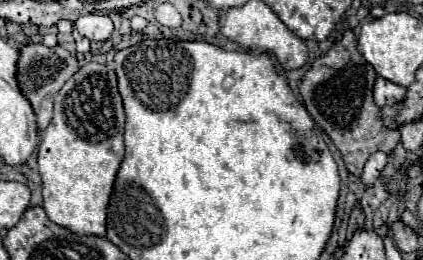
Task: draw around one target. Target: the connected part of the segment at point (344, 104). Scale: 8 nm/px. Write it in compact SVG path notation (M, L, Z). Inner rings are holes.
M347 30L339 44L331 46L327 54L311 64L299 86L307 112L337 146L347 170L353 176L361 174L367 158L373 152L381 150L389 154L399 142L399 132L383 124L381 110L373 102L375 78L377 74L373 66L367 64L357 52L357 38L353 30Z

